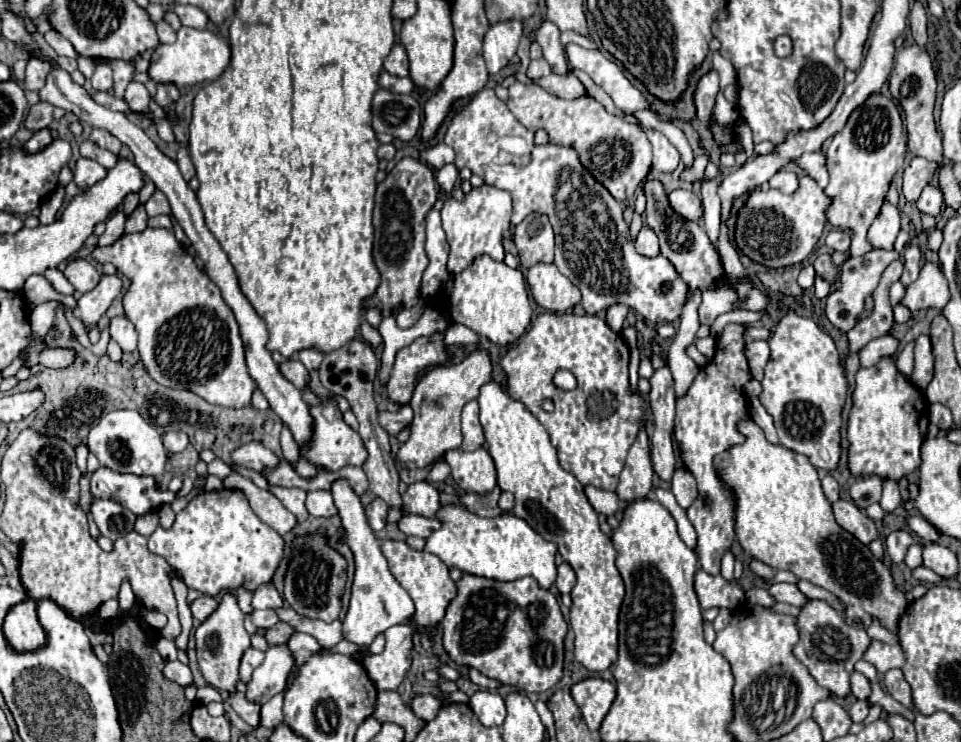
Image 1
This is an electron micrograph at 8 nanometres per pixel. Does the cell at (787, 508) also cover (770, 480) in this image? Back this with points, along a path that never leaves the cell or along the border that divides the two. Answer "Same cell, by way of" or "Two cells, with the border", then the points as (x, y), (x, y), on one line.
Same cell, by way of (791, 506), (780, 494)

